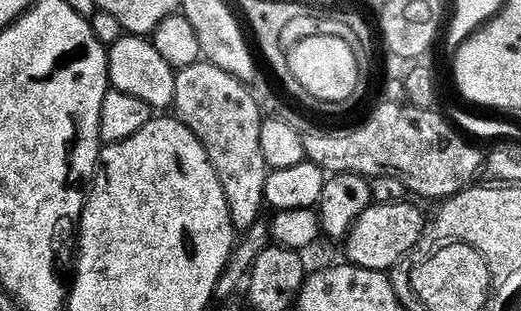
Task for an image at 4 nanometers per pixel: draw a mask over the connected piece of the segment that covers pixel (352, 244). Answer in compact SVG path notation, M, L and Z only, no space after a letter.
M407 201L392 203L374 203L350 226L346 234L345 258L360 269L389 272L392 267L401 262L410 249L420 241L428 226L428 219L422 216L418 207L413 207Z

